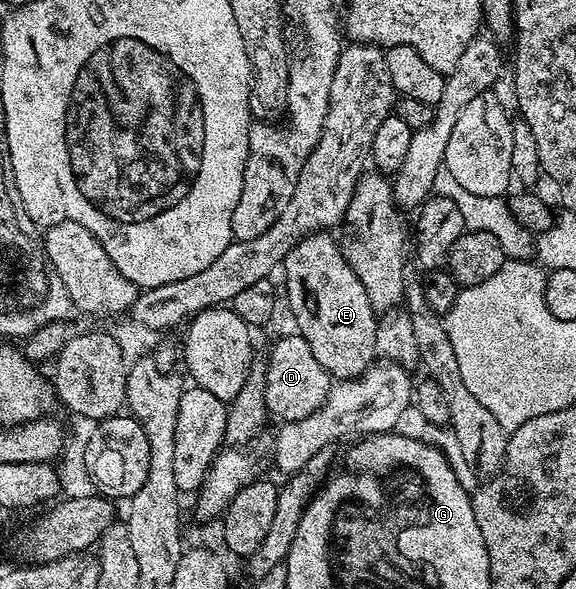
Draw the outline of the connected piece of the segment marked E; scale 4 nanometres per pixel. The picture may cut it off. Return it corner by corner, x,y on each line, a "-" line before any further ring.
320,232
305,236
285,256
282,274
287,285
287,306
295,317
294,329
313,348
321,368
335,380
365,373
377,358
375,337
379,318
365,292
365,284
349,268
336,235

